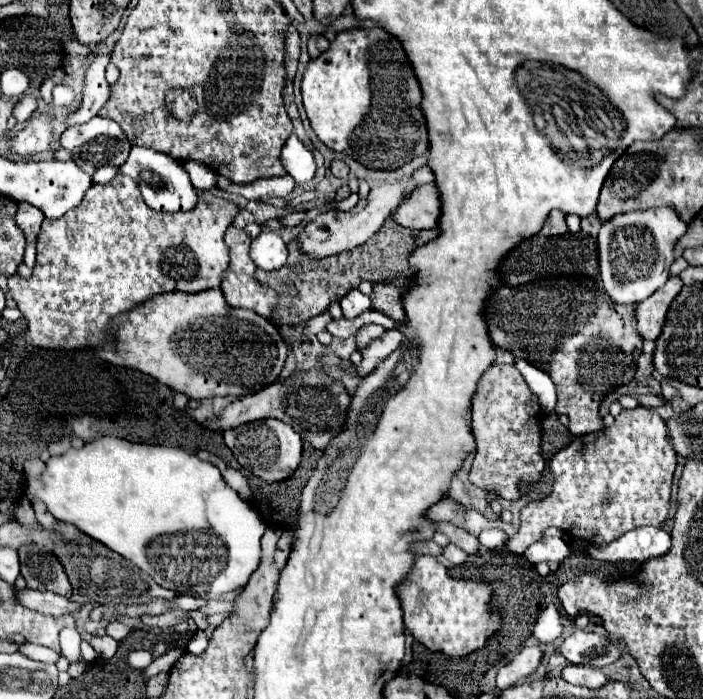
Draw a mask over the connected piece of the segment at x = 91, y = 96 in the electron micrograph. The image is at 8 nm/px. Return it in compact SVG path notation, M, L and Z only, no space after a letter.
M100 48L96 60L88 66L82 106L80 106L78 112L74 112L74 114L70 114L66 118L68 124L82 124L82 122L98 116L100 108L110 98L110 84L108 84L108 80L104 76L104 68L110 62L110 52L112 52L110 48Z

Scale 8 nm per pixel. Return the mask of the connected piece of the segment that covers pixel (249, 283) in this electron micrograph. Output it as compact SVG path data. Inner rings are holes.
M230 226L226 230L226 236L224 236L228 248L230 248L230 268L226 270L224 274L224 280L222 280L222 292L224 292L224 298L228 302L228 306L232 308L246 308L246 310L252 310L256 314L260 314L262 318L266 318L268 322L272 322L278 330L286 328L278 318L276 318L276 304L278 304L278 294L274 290L268 290L264 288L262 284L258 284L258 280L254 278L256 274L256 264L252 262L250 258L250 244L252 240L248 238L248 234L236 226Z

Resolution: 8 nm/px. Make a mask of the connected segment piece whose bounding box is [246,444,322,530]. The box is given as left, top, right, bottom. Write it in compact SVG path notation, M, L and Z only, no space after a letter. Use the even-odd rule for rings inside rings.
M306 444L306 450L302 454L302 462L298 466L298 470L282 480L282 482L272 482L272 484L266 484L262 482L260 478L252 476L252 474L246 474L250 478L250 488L252 488L252 496L250 496L250 504L254 506L254 510L262 516L262 520L266 520L266 526L270 528L278 528L278 530L288 530L294 526L294 522L298 520L298 508L300 508L300 494L302 494L302 488L306 486L306 482L310 480L314 468L316 468L316 462L318 458L322 456L320 450L314 450L310 444ZM268 486L268 488L266 488Z

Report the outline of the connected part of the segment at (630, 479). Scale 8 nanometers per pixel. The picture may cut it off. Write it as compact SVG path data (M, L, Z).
M638 406L634 410L624 410L622 414L618 414L616 422L610 428L578 436L568 446L560 448L550 460L550 470L554 476L554 490L542 500L528 502L520 510L520 528L506 544L506 548L514 554L524 552L530 542L542 538L544 530L552 526L574 536L582 536L590 544L612 542L620 534L638 526L660 528L668 516L670 486L676 470L676 452L670 444L666 422L658 416L658 412Z

